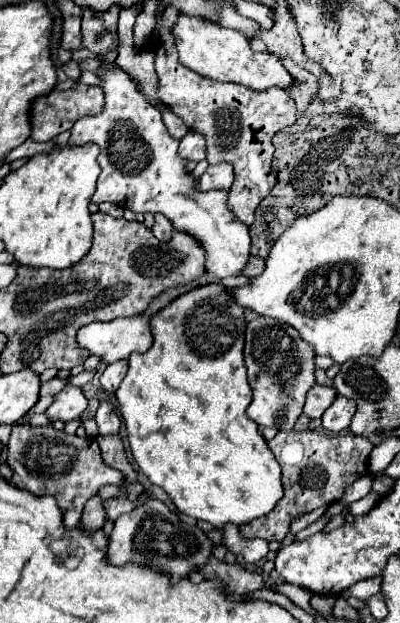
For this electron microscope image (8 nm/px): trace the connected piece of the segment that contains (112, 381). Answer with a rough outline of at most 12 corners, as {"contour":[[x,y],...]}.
{"contour":[[123,359],[107,365],[101,387],[109,395],[117,391],[125,373]]}

